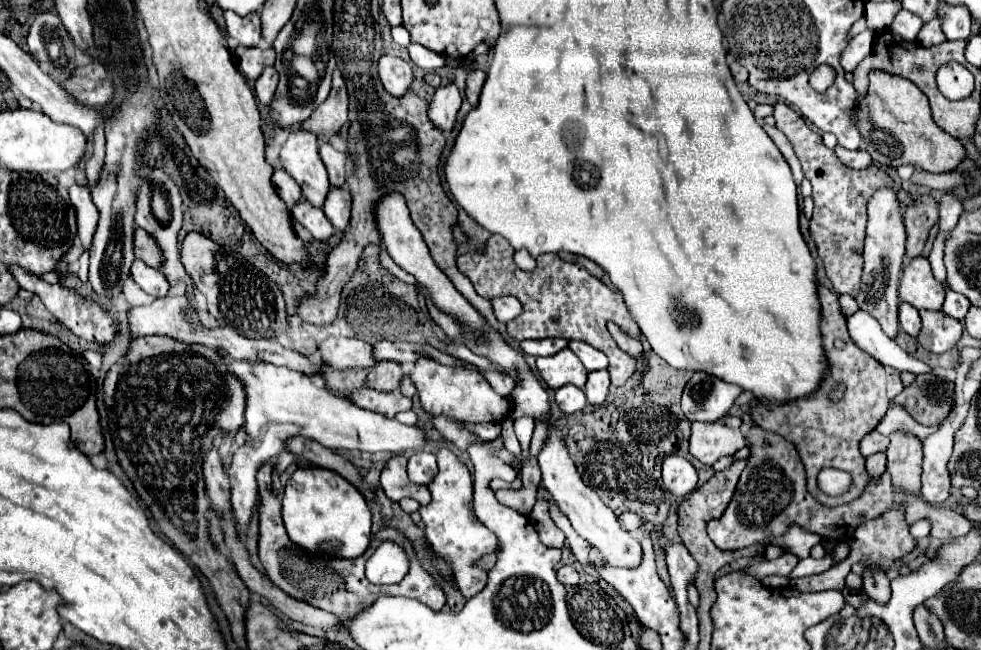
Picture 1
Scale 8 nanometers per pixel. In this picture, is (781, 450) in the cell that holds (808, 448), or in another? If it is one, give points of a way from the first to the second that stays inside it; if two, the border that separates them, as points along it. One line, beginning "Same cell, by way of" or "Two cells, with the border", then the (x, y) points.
Two cells, with the border (756, 425), (782, 436), (787, 442), (795, 445), (796, 451), (799, 453), (806, 470), (808, 491), (815, 497), (817, 502), (820, 502)

